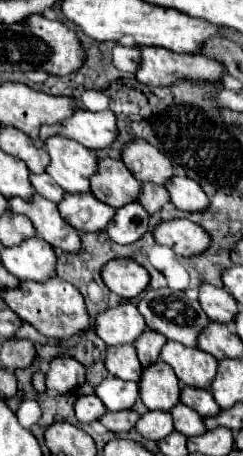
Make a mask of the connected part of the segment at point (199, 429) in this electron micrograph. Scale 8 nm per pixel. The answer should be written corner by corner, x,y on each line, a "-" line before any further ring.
176,404
170,410
172,418
174,418
174,428
184,434
184,436
200,436
206,432
206,426
200,418
200,414
196,414
196,410
184,406
184,404

